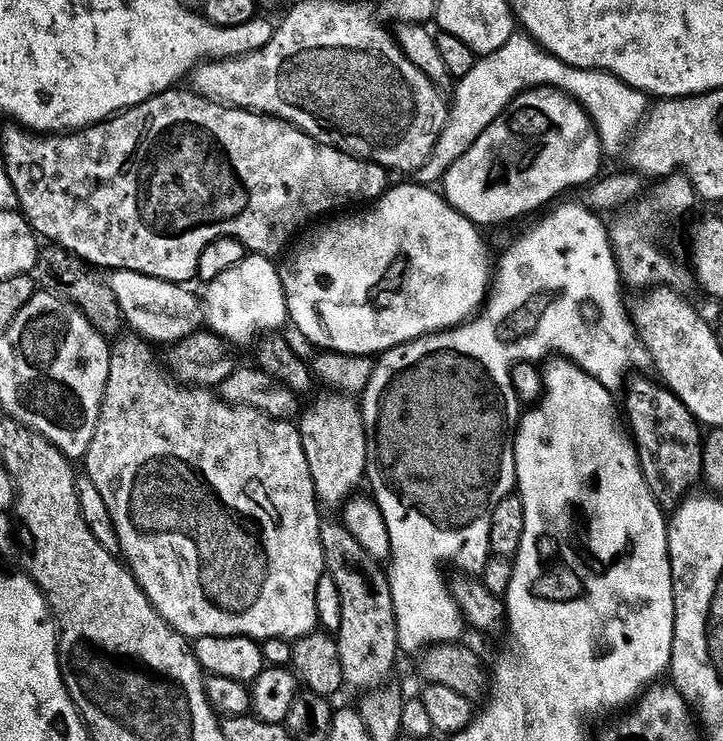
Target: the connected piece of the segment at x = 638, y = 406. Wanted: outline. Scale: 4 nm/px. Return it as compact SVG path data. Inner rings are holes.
M636 380L631 381L630 387L627 389L628 392L628 420L626 416L626 424L630 429L630 435L636 445L636 450L640 454L640 465L644 471L644 477L646 482L650 486L650 490L654 494L654 498L660 504L661 508L665 510L675 510L680 507L682 501L693 491L692 488L696 483L701 483L704 474L704 442L702 439L702 428L701 425L692 417L692 415L686 410L686 406L677 396L668 389L663 383L657 382L658 384L651 384L648 380Z

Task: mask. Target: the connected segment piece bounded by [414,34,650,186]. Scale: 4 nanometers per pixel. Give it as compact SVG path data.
M513 34L506 46L488 56L479 57L475 62L477 64L461 78L456 88L456 101L451 101L448 121L432 157L414 173L417 184L439 185L450 166L454 166L454 162L458 162L466 150L470 150L470 146L487 130L489 124L508 109L508 103L529 88L558 88L561 92L567 92L584 109L596 135L600 137L601 148L609 157L619 152L621 155L627 149L630 137L640 127L650 108L650 100L645 93L608 72L598 72L594 68L572 68L569 64L563 64L527 34Z

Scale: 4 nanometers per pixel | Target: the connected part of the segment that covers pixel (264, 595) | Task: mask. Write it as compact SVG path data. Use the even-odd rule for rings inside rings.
M125 335L119 341L120 345L115 345L110 362L110 378L104 391L100 416L95 422L94 442L90 442L90 450L86 457L86 475L94 482L94 486L98 486L102 498L106 498L106 506L110 506L110 514L114 518L114 526L120 539L120 552L126 561L128 571L140 583L146 598L150 598L162 619L189 638L249 636L257 642L295 642L300 637L317 631L314 593L318 582L326 575L320 537L322 508L316 499L316 487L312 481L310 466L306 462L306 450L302 450L299 427L286 420L275 420L273 416L267 416L257 408L229 404L207 387L198 388L181 384L161 365L161 369L156 365L156 356L151 352L153 349L143 339L129 335Z

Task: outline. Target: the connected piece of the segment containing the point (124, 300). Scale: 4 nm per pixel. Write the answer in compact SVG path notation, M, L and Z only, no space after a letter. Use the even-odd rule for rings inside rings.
M113 271L107 277L108 285L114 290L114 298L124 312L127 325L139 337L145 338L153 345L171 346L177 340L197 331L202 324L202 300L191 292L191 287L182 284L171 284L146 274L137 272ZM153 340L153 341L152 341ZM156 343L156 344L155 344Z

